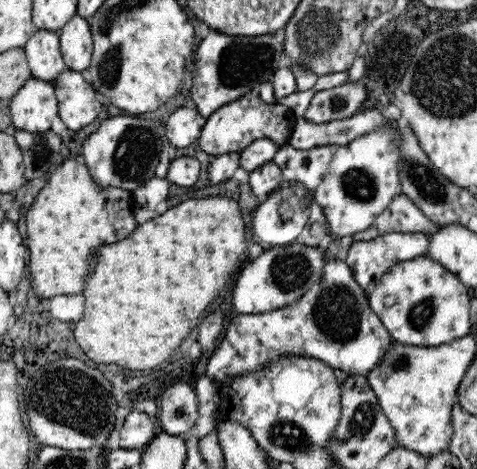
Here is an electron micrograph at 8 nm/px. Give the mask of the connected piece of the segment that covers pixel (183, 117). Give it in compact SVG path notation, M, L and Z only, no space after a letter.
M178 108L165 125L166 138L176 148L186 148L198 140L201 129L198 123L198 111L193 108Z

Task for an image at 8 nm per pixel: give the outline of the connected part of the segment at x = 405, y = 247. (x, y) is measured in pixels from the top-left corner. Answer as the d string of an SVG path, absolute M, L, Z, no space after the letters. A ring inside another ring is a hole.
M388 233L369 241L352 242L346 249L346 256L344 256L344 259L340 262L350 267L353 280L358 282L360 287L362 287L362 291L366 293L366 296L369 296L384 272L392 265L398 264L403 260L426 255L426 246L428 246L427 234Z

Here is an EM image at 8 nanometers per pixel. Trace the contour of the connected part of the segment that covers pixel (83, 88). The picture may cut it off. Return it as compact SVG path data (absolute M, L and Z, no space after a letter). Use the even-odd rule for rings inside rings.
M66 69L52 82L58 101L59 117L69 130L80 130L94 122L102 110L96 102L96 92L87 74Z

